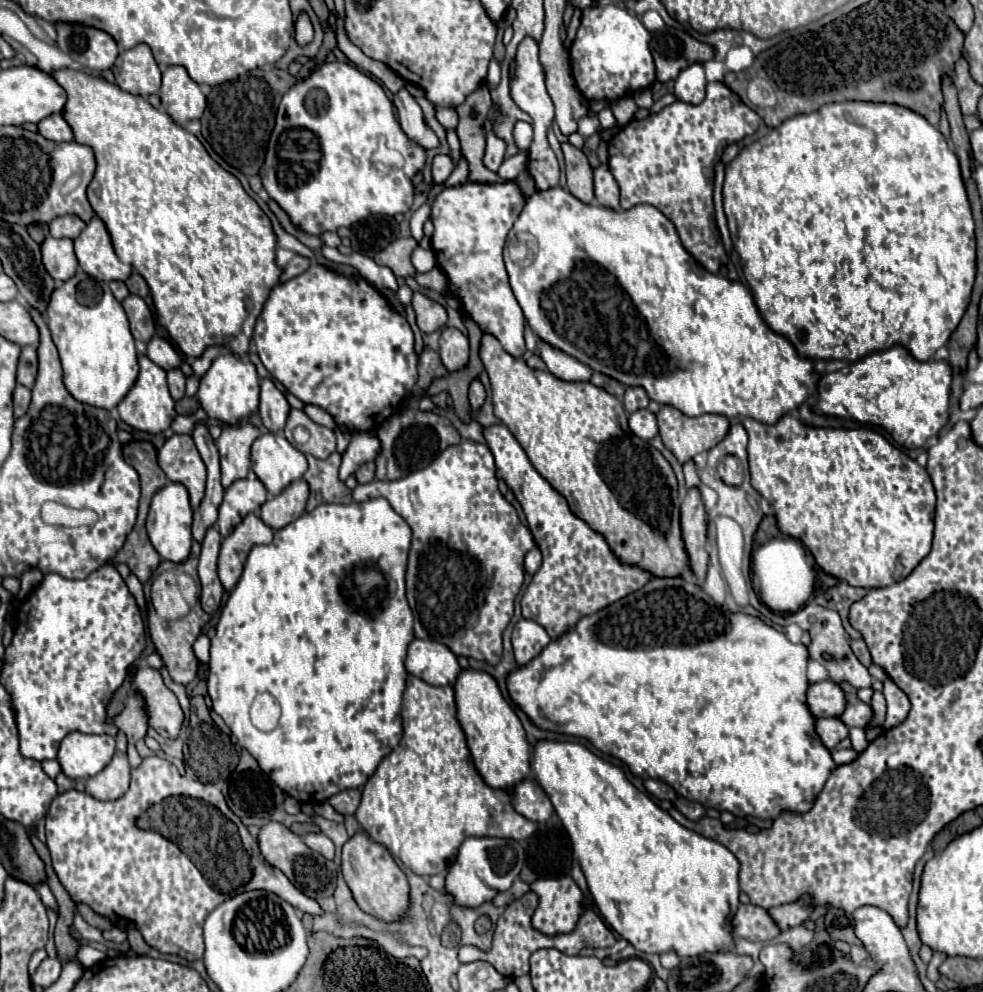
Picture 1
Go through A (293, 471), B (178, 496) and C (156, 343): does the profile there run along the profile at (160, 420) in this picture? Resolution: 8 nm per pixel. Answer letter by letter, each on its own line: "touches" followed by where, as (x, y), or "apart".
A: apart
B: apart
C: touches (153, 361)

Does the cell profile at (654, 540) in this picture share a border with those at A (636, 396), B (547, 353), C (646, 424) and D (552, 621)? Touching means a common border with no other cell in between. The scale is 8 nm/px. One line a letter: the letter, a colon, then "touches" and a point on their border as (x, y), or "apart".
A: touches (623, 406)
B: touches (564, 379)
C: touches (632, 431)
D: touches (569, 504)

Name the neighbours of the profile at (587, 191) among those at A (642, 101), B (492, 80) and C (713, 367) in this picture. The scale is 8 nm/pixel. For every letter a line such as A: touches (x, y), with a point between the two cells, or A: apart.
A: apart
B: apart
C: touches (579, 199)

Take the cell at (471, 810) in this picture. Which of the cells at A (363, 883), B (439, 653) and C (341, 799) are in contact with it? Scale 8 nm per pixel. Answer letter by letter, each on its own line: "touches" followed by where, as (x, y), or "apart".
A: touches (380, 843)
B: touches (427, 681)
C: touches (359, 802)

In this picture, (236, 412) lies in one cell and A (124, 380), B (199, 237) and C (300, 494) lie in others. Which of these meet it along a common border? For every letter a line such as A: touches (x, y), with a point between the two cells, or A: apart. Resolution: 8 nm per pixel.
A: apart
B: touches (235, 354)
C: apart

